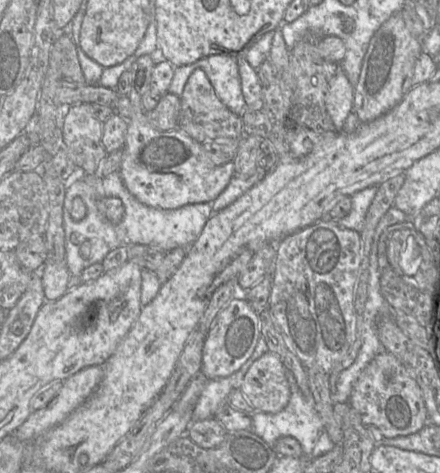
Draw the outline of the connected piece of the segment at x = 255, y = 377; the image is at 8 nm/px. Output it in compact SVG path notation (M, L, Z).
M268 351L255 360L244 376L240 391L256 411L283 410L290 399L290 386L280 357Z

